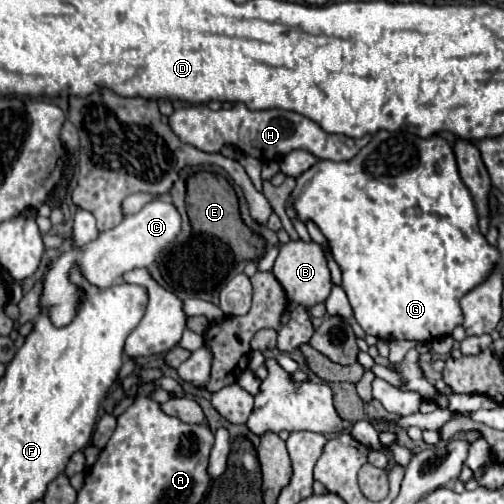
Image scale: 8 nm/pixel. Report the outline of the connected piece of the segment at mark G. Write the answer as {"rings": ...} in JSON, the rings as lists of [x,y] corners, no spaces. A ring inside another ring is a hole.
{"rings":[[[379,131],[371,139],[371,143],[365,145],[351,161],[343,161],[343,163],[317,161],[311,169],[307,169],[303,175],[299,175],[297,187],[291,193],[291,203],[295,205],[301,221],[311,219],[321,229],[321,233],[327,237],[331,251],[333,251],[333,259],[341,267],[341,273],[343,273],[343,285],[341,287],[349,297],[355,319],[367,335],[375,335],[377,339],[385,339],[385,341],[407,339],[407,341],[427,343],[427,341],[435,341],[437,337],[451,335],[451,331],[463,323],[463,311],[459,307],[459,299],[465,293],[469,293],[473,287],[483,283],[491,275],[491,271],[495,269],[495,265],[499,263],[499,257],[501,257],[499,251],[487,243],[485,235],[481,235],[481,231],[477,227],[477,211],[475,211],[469,189],[463,185],[463,181],[459,177],[453,145],[439,135],[433,135],[429,139],[421,139],[421,137],[411,135],[411,133]]]}

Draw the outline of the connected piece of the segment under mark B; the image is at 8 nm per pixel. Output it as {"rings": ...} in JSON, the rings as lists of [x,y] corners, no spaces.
{"rings":[[[291,239],[289,243],[281,245],[279,249],[279,257],[275,259],[273,265],[273,273],[279,279],[279,283],[283,285],[291,307],[295,305],[303,305],[303,307],[311,307],[315,303],[323,303],[329,293],[331,293],[331,275],[329,275],[329,267],[327,267],[327,251],[329,247],[323,247],[315,241],[303,241],[303,239]]]}

